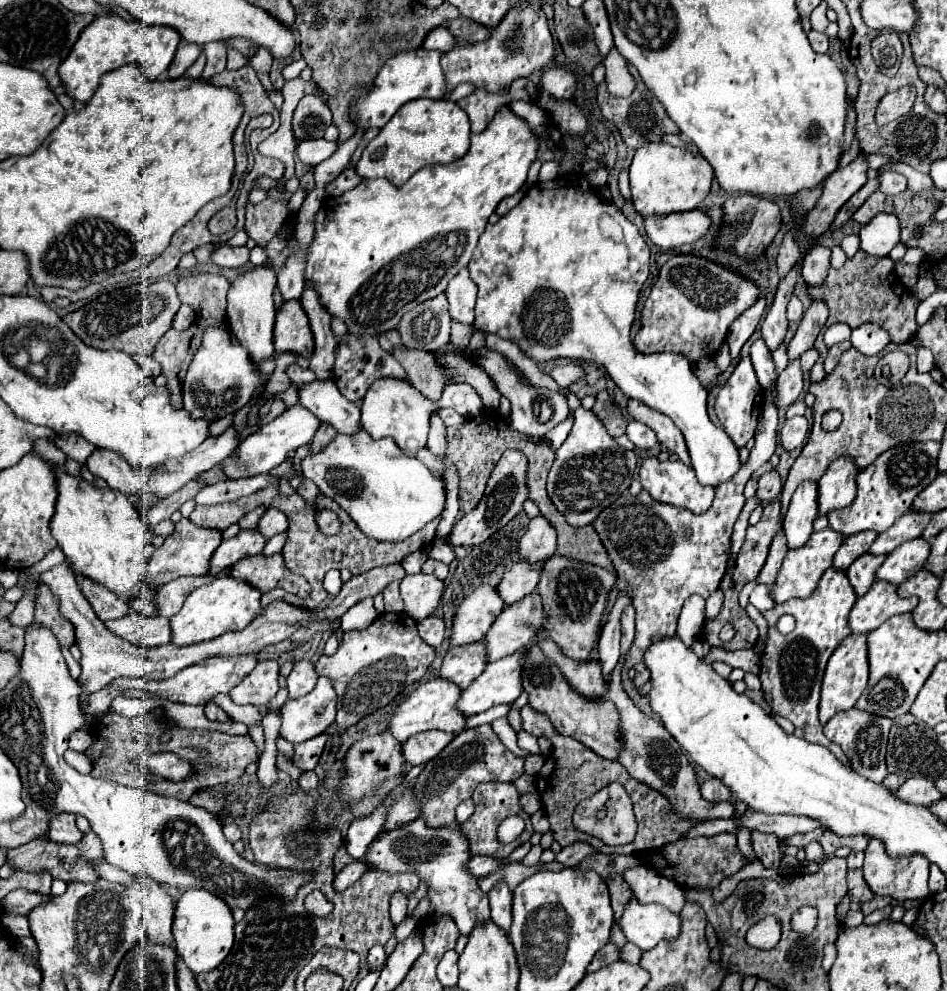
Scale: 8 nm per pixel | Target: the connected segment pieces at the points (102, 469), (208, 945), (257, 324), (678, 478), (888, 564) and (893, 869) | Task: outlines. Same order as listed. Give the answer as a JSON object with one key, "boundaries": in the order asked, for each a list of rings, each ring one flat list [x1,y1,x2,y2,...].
{"boundaries":[[[95,449,87,459,87,467,95,477,101,477,115,491,133,495,141,489,141,479,135,475,131,465,113,451]],[[187,889,177,901,173,919,173,939,177,953,191,971,213,971,213,967,217,967,233,947,233,925,235,921,231,909,227,907,227,903,223,903,223,899,217,899,217,895,205,889]],[[255,267,253,271,237,275,235,281,231,281,229,293,227,293,227,321,231,325,231,331,237,335,241,345,251,353,251,359,255,363,261,363,269,355,273,355,273,323,275,323,275,305,273,305,273,291,275,291,277,275,263,267]],[[647,457,641,463,639,469,639,479,645,491,649,491,649,495,659,501,659,503,667,503,667,505,675,505,675,507,683,507,689,509,695,515,705,513,715,497,715,489,713,487,705,487,697,481,695,471,679,461,657,461,657,457]],[[925,539,907,541,887,555,883,565,877,569,875,577,889,581,893,585,901,585,905,579,909,579,911,575,915,575,925,567,929,551,931,547,929,547,929,541]],[[871,839,869,847,865,849,863,875,875,895,887,895,895,901,923,901,929,895,929,887,927,887,929,863,927,863,927,859,923,855,893,859,885,853,885,845,879,839]]]}

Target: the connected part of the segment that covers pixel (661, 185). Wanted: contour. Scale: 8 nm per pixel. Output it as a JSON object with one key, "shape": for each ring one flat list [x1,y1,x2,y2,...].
{"shape":[[647,143,637,149,629,177,635,211,643,217,663,215,697,209,711,189,713,167,709,165,709,161,705,161,705,157,693,155,685,147,673,147,667,143]]}

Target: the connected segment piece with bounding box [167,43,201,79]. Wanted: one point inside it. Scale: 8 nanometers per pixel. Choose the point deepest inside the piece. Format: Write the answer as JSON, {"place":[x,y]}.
{"place":[187,54]}

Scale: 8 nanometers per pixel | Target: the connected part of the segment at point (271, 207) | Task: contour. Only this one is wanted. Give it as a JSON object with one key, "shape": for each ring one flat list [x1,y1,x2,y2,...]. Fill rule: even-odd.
{"shape":[[265,199,257,205,247,203,245,231,259,247,265,247,273,239,275,231,281,227,281,223,289,217,287,203,289,201,277,201,277,199]]}

